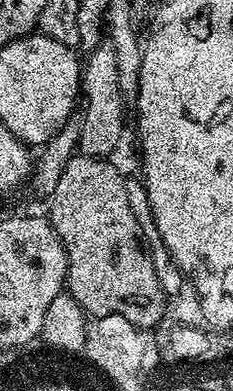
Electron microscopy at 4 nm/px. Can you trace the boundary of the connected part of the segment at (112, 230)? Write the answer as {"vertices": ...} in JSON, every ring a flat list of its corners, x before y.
{"vertices":[[82,153,75,154,67,163,65,170,61,173,61,181,57,181,57,189,53,189,53,193,49,197,49,203,51,203,49,218,67,254,67,282,65,287,69,294,83,306,88,316,120,315,121,317,125,317,125,321,133,321,133,325,154,329,168,314,167,302,169,302,169,299,168,296,163,293,161,283,157,279,157,271,151,260,151,253,145,246,144,236,141,234,139,226,137,225,137,217,133,217,133,209,129,207,129,193,126,192,127,179,111,162,112,160,110,158,98,159,92,155,84,155]]}

